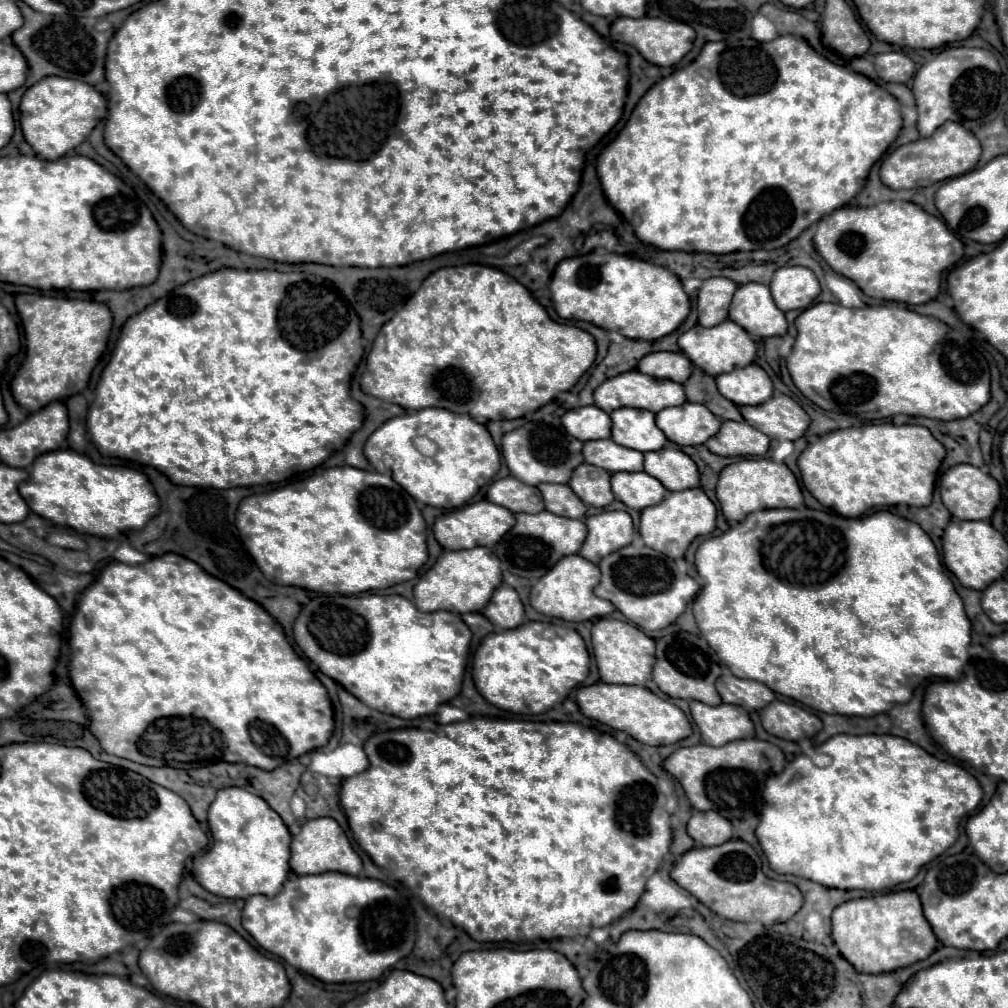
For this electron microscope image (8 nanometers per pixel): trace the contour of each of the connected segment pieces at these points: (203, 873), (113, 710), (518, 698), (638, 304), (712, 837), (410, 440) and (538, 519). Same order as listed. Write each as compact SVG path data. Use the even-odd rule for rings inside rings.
M243 788L219 790L209 806L213 848L193 860L195 880L211 894L223 898L249 898L255 894L275 896L287 880L291 832L281 816L257 794Z
M179 554L151 557L149 562L139 564L139 566L129 566L129 564L112 561L101 572L99 580L93 582L81 594L75 616L73 616L73 624L71 624L69 646L71 646L71 656L73 656L69 664L69 676L71 676L77 696L81 698L89 714L91 732L99 738L101 748L109 754L115 754L115 756L121 756L121 758L127 758L127 760L133 760L145 766L201 768L201 766L215 764L215 762L233 762L233 764L257 766L259 770L271 772L285 762L291 762L315 748L325 746L335 730L333 708L331 708L331 700L329 700L325 686L309 670L307 662L295 654L281 624L263 606L249 600L239 590L217 580L215 576L207 574L201 566L197 566L195 562Z
M525 622L515 630L483 638L473 656L473 680L479 694L497 708L517 714L543 714L561 704L589 674L589 652L573 628L549 622Z
M607 250L559 262L549 290L561 318L585 320L633 340L659 340L675 332L691 310L689 296L685 298L683 284L671 270Z
M693 812L687 832L697 846L719 846L733 838L731 822L719 812Z
M423 408L387 420L369 436L365 456L377 472L391 470L393 480L415 500L443 510L463 506L501 466L501 454L489 430L469 414L453 414L443 408ZM432 442L437 446L435 456L427 454L433 451Z
M547 510L539 514L515 514L515 518L517 524L507 532L507 540L503 536L503 540L495 546L495 554L499 556L503 570L509 570L517 576L525 576L529 580L539 578L539 568L549 570L559 558L577 554L587 536L587 526L581 520L563 518Z

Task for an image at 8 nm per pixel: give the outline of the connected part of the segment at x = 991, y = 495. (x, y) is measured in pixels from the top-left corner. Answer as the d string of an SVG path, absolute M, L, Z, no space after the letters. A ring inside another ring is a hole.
M957 464L949 468L941 476L939 492L941 492L945 508L959 520L989 520L993 510L1001 502L1001 488L997 480L971 464Z

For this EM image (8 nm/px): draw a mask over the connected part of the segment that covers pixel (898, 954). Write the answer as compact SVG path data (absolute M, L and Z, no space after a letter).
M913 890L891 892L873 898L843 902L833 910L833 940L847 962L859 972L879 974L911 966L931 956L937 938L923 916L919 896Z

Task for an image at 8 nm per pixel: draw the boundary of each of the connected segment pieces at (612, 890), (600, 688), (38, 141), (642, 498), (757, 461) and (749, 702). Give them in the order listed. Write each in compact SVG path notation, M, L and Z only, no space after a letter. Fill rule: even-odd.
M470 717L465 722L453 722L447 726L439 726L437 730L417 730L417 728L405 728L405 730L387 730L387 732L379 732L375 736L371 736L365 742L365 752L369 756L369 770L353 776L353 778L345 778L341 784L341 806L349 818L349 826L355 834L357 844L371 856L371 860L381 866L387 868L393 876L397 876L417 898L421 898L421 902L431 908L439 918L445 918L449 922L453 922L455 926L461 926L473 940L477 942L537 942L537 940L553 940L553 938L575 938L575 936L589 936L589 932L579 932L585 928L601 928L601 926L609 926L611 922L619 920L625 912L633 910L635 904L639 902L641 894L645 892L645 884L647 884L647 872L657 872L657 868L663 864L665 854L671 848L671 814L667 812L665 804L667 804L667 796L663 792L657 790L657 778L641 764L641 760L637 758L637 754L633 754L629 750L627 744L617 742L611 734L607 732L595 732L593 728L581 726L577 722L534 722L531 720L511 720L485 717ZM375 768L383 768L383 776L375 776Z
M597 682L593 686L581 686L577 690L577 704L587 718L599 720L601 724L607 724L613 730L623 730L635 740L649 746L675 744L693 734L693 728L683 710L679 710L675 704L659 698L657 694L641 686L615 686L605 682Z
M47 76L31 86L21 100L21 130L25 140L44 160L57 160L77 148L107 116L105 98L87 82Z
M615 472L611 476L611 488L615 498L633 510L659 504L667 492L665 486L647 472Z
M743 458L725 466L717 482L717 500L727 522L741 522L747 514L763 508L801 508L803 494L795 474L771 458Z
M723 674L715 682L715 686L723 702L737 704L743 708L761 710L775 700L775 692L767 688L765 684L755 682L755 680L741 680L741 678L735 678L733 674Z

